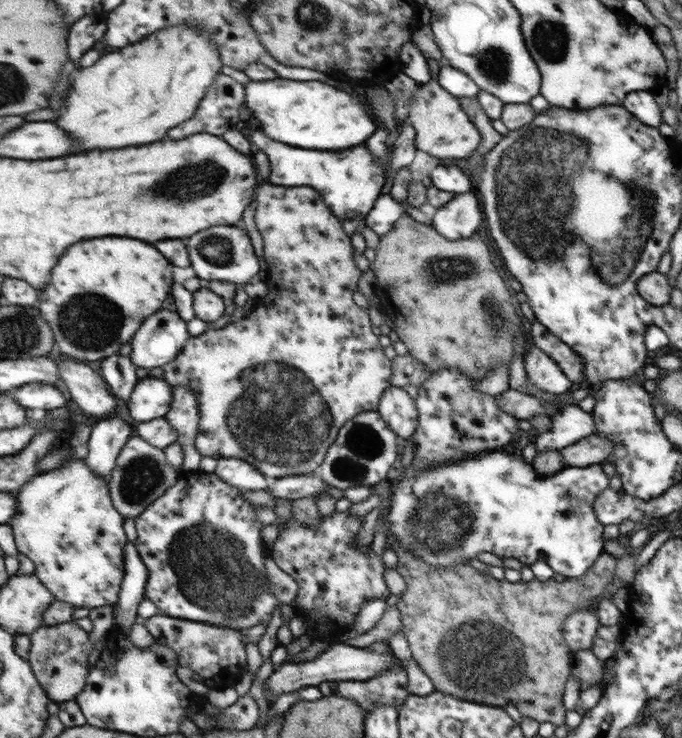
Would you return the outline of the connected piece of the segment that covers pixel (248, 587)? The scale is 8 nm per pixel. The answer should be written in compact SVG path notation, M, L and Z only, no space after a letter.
M183 471L175 485L172 485L161 498L150 504L143 514L135 518L138 537L134 543L150 572L146 586L146 596L163 612L166 612L167 616L182 620L191 620L192 622L205 622L213 624L213 626L223 626L223 628L235 630L247 630L252 626L261 624L267 626L267 623L271 620L268 619L269 614L273 612L273 606L277 604L277 601L271 596L271 592L267 592L267 572L265 572L267 548L263 545L263 538L261 538L261 530L263 530L265 524L258 519L256 506L251 505L245 498L242 498L239 495L239 491L235 486L230 486L229 483L224 482L215 472Z

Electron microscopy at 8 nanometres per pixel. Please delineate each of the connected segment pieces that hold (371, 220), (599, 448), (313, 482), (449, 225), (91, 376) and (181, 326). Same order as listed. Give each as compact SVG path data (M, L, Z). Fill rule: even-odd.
M389 194L379 196L375 203L374 208L364 217L364 226L370 228L379 237L384 235L399 217L410 216L406 212L409 207L406 201L398 203Z
M591 434L558 449L558 453L564 466L586 467L605 463L613 447L612 440Z
M302 474L270 480L267 489L274 498L291 501L304 496L315 497L323 493L323 489L327 486L317 475Z
M474 192L454 194L448 201L436 207L430 224L443 238L457 240L475 235L476 228L481 224L481 207L479 199Z
M61 355L57 365L62 387L83 412L104 419L115 414L118 398L89 362Z
M163 308L152 314L135 333L129 358L143 369L169 365L183 353L190 337L187 321L178 311Z

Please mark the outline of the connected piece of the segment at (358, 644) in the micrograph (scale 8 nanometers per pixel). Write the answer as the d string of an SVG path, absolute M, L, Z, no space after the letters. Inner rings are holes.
M395 605L388 606L382 612L382 615L380 616L379 621L377 621L377 624L375 624L375 627L363 634L354 636L353 638L348 638L343 643L355 648L363 648L375 641L386 642L386 638L391 633L401 630L402 625L397 607Z

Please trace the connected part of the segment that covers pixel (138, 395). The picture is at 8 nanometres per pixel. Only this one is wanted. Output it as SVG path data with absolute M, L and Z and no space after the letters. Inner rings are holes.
M162 378L141 379L127 403L131 418L143 423L166 417L174 402L174 388Z

